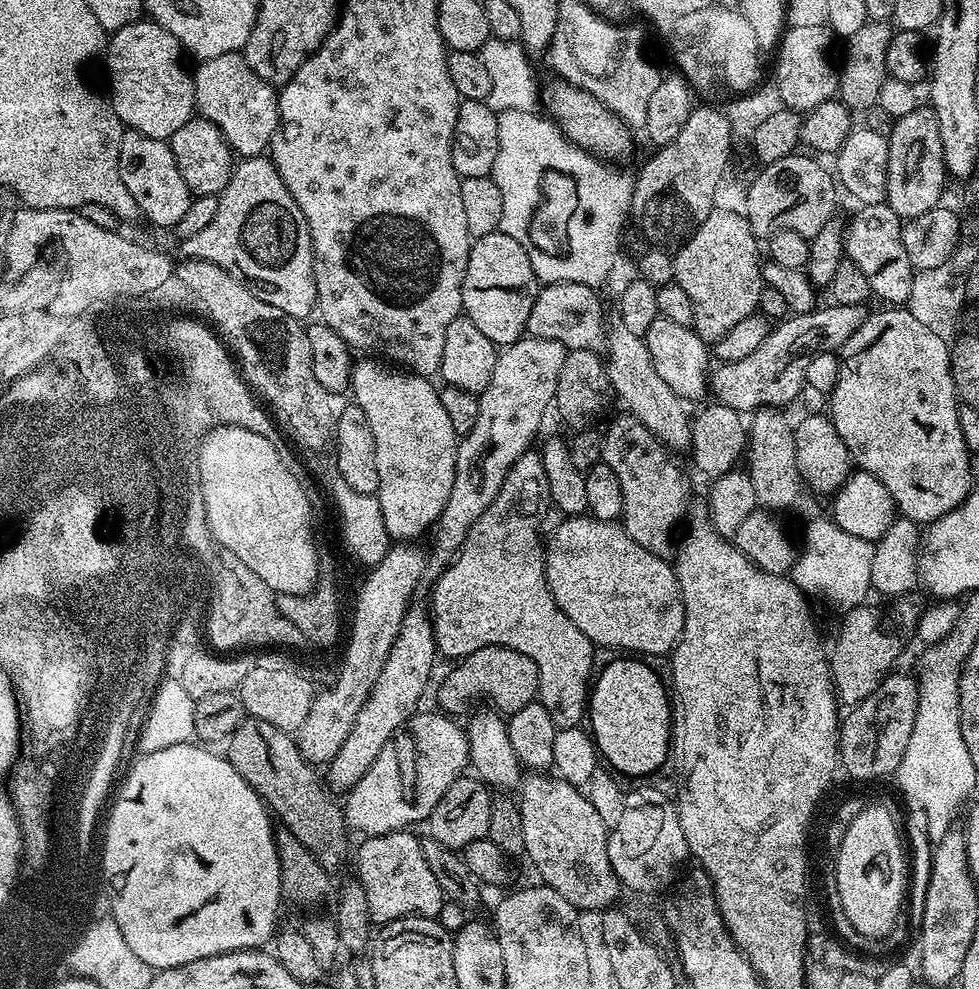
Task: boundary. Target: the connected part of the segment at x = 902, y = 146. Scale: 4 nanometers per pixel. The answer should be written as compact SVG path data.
M921 106L915 108L910 114L906 114L906 118L895 121L893 132L888 136L888 165L886 166L886 202L890 206L890 210L894 210L894 214L898 214L901 221L910 218L918 218L918 214L926 214L926 210L934 210L943 200L944 196L944 180L946 181L946 173L944 170L944 159L942 158L942 142L938 134L938 118L936 112L931 106Z

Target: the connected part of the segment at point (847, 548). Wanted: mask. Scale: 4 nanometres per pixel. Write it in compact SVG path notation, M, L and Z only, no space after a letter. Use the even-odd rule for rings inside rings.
M831 518L812 520L804 528L804 545L799 545L790 578L801 592L813 597L821 596L839 610L859 608L873 591L870 570L873 568L875 548L873 541L858 538L858 534L849 534Z

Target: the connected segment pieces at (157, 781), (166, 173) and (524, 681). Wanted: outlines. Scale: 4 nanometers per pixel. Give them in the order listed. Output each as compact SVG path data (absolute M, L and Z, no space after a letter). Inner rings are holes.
M199 743L166 746L166 750L145 752L133 763L128 771L128 784L124 787L124 796L116 803L116 816L110 817L108 827L108 876L112 901L116 903L118 926L124 928L126 943L139 958L153 970L186 966L190 962L198 962L202 958L210 958L227 952L241 952L247 948L260 950L264 943L273 939L277 931L276 915L282 908L280 891L280 852L276 849L276 833L270 809L263 798L254 791L234 770L234 766L223 755L220 756L208 746Z
M125 131L118 162L122 182L126 182L126 190L134 194L134 202L138 202L141 217L160 228L175 229L194 197L188 191L186 182L182 182L182 174L178 174L178 162L174 162L171 143L155 140L141 132Z
M482 646L474 654L463 657L444 676L436 700L441 709L448 714L464 712L471 706L472 700L489 700L491 707L501 714L511 714L522 710L522 706L533 703L540 690L538 666L526 654L510 650L506 646Z

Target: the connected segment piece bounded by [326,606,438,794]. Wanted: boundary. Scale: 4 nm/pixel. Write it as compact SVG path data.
M409 606L406 610L398 638L394 646L390 646L390 654L382 666L382 674L378 674L378 682L374 682L374 690L368 695L362 710L358 710L358 718L354 718L354 726L346 742L342 742L342 750L338 750L338 754L334 754L334 758L326 765L326 784L333 793L346 794L354 787L362 774L370 770L382 746L386 746L388 739L399 732L421 707L420 699L428 688L428 679L432 676L432 667L438 661L438 653L429 609L416 607Z

